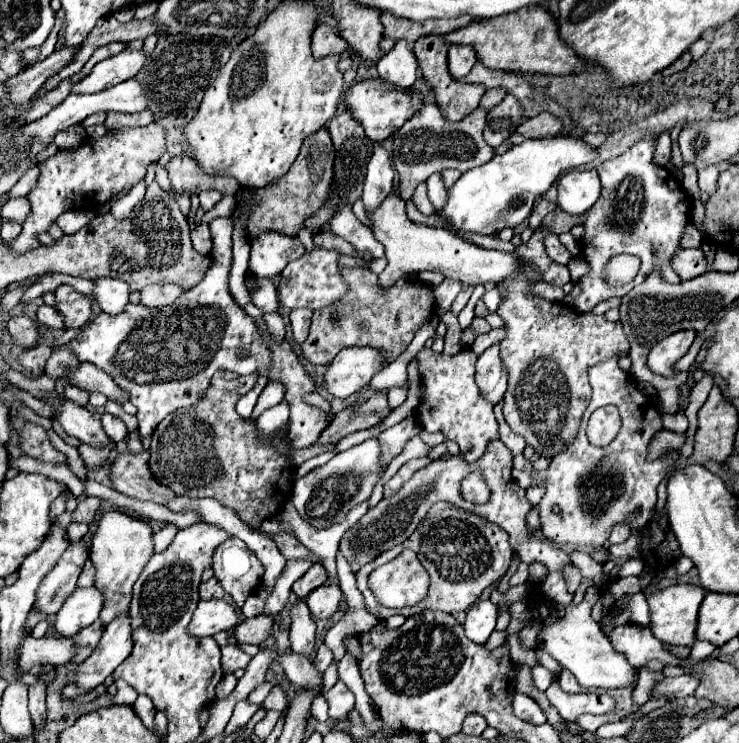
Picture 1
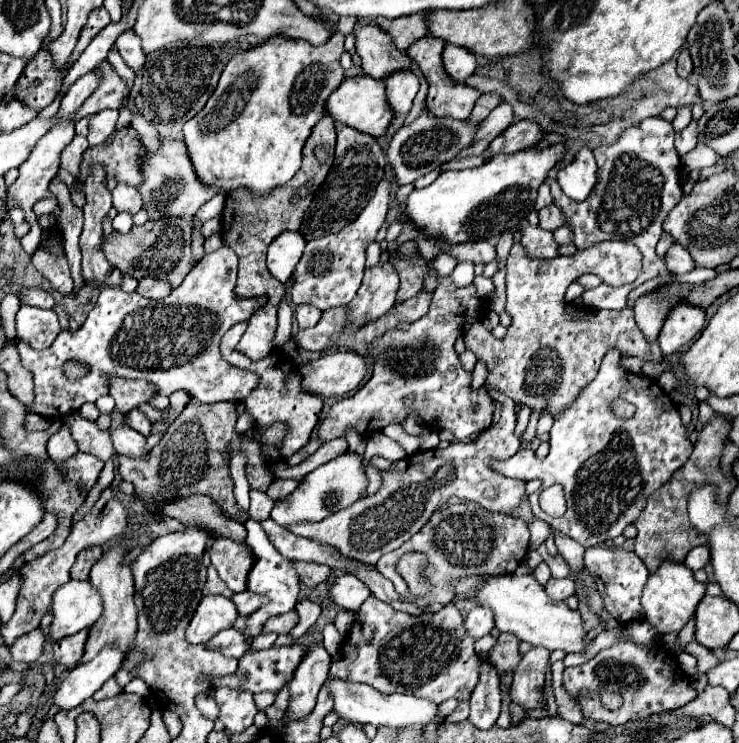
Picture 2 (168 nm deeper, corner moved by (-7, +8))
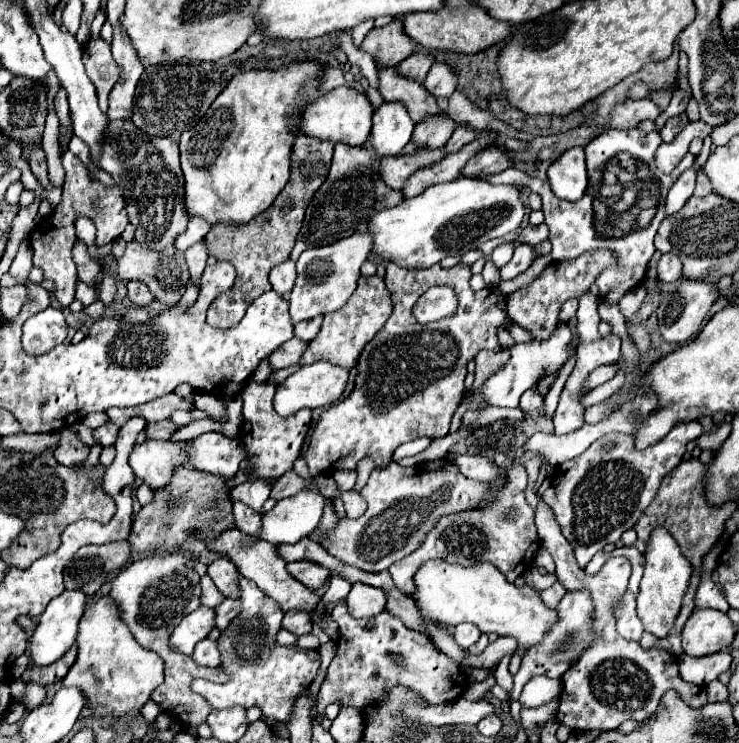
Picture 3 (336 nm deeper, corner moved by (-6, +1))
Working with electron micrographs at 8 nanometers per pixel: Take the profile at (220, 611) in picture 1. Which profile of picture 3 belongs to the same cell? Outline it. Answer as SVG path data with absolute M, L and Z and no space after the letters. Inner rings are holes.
M198 607L190 615L186 615L172 631L170 635L170 647L178 653L192 655L194 645L202 641L210 629L214 627L214 609L210 607Z

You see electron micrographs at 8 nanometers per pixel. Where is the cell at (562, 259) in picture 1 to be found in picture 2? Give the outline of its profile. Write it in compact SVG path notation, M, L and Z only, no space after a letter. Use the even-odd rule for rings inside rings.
M525 226L521 244L527 254L533 258L555 258L559 256L559 244L555 242L553 232L547 232L539 226Z

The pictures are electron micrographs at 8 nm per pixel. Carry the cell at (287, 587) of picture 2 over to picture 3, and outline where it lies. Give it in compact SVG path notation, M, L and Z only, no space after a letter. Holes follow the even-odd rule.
M246 577L240 579L240 603L242 611L234 617L230 627L226 627L218 637L218 649L222 651L220 667L230 675L230 681L216 685L204 679L194 683L194 691L206 697L206 701L216 709L226 707L260 707L264 717L272 717L276 721L286 723L292 717L292 709L296 699L306 691L306 687L314 681L320 655L318 650L294 649L290 646L276 645L276 635L282 623L282 609L280 605L264 595L258 585Z

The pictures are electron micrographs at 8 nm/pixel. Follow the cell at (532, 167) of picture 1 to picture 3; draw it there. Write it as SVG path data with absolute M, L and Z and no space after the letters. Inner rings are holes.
M458 177L448 183L440 183L436 187L428 187L424 193L412 199L404 199L400 205L380 211L370 219L368 233L372 233L372 257L380 261L396 263L404 269L426 269L436 263L440 263L448 255L464 255L470 249L478 249L480 243L504 237L508 233L514 233L524 217L524 205L520 201L522 191L508 185L490 185L484 179L466 179Z

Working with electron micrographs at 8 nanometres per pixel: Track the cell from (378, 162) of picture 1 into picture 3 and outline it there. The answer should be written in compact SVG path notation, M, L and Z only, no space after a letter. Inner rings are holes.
M356 233L346 239L336 241L334 245L326 247L314 247L306 249L298 263L298 279L290 293L290 319L292 323L314 319L316 315L326 315L330 311L338 311L342 303L348 301L348 297L356 289L356 281L360 277L360 267L370 255L370 235Z

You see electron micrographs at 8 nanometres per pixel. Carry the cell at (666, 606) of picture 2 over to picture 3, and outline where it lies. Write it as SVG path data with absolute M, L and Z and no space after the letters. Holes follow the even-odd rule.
M656 527L650 533L650 539L646 543L646 551L644 551L644 577L640 581L640 593L638 593L638 617L642 619L644 631L656 635L656 637L666 637L678 617L680 605L682 605L682 597L686 593L690 575L692 575L692 567L686 561L686 557L682 555L676 539L664 529L664 527Z

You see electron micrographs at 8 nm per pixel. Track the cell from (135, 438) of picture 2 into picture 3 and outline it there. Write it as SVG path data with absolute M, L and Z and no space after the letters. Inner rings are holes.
M202 433L192 441L146 441L142 445L136 445L130 455L130 467L134 469L134 475L140 477L152 491L158 491L170 483L178 467L190 467L230 479L238 473L244 459L246 451L238 439L228 439L220 433Z

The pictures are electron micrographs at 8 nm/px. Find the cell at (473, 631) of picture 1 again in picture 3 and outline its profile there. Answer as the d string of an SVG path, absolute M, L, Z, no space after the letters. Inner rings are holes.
M460 623L460 625L454 627L452 635L454 635L454 641L456 641L460 647L468 649L472 643L478 641L478 637L480 637L480 629L474 627L474 625L470 625L470 623Z

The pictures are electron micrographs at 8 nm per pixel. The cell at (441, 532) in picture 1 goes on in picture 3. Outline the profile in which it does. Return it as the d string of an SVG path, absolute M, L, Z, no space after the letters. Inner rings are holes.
M512 465L506 471L506 483L498 489L496 497L490 503L486 503L484 507L474 509L474 511L462 511L462 513L442 517L436 523L436 527L428 533L428 537L420 549L416 549L406 559L396 561L390 567L390 575L396 583L396 587L402 593L414 595L412 577L420 569L420 565L428 559L446 559L448 563L458 563L462 567L490 561L502 571L502 575L508 581L514 581L518 575L528 571L534 563L540 543L538 543L538 535L536 535L536 527L534 527L534 509L528 505L526 495L524 495L526 485L528 485L526 469L522 465ZM510 509L518 511L518 515L514 519L506 517L506 513Z

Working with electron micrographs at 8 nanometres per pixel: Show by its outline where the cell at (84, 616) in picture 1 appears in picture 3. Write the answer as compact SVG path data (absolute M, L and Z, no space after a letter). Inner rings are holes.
M64 591L62 595L58 595L48 603L46 611L38 617L38 625L32 637L28 639L28 653L32 663L50 665L58 661L74 645L78 623L80 623L80 617L84 615L84 601L86 601L86 595L82 591Z

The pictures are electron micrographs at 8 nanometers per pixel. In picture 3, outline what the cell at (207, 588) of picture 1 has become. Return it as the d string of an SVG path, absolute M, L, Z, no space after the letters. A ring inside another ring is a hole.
M208 575L200 577L200 587L202 587L202 597L200 597L200 603L206 605L206 607L216 607L224 601L224 595L216 589L216 585L212 583L212 579Z

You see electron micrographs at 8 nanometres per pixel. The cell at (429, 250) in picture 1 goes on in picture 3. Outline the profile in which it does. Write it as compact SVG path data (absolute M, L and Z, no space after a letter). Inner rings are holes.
M378 275L361 276L358 279L358 287L356 287L354 295L348 299L348 303L344 307L340 307L338 311L324 315L322 329L316 335L316 339L312 339L308 343L308 349L304 351L300 365L310 365L316 361L330 361L330 363L340 365L350 371L356 365L364 345L368 341L372 341L372 337L384 327L384 323L388 321L390 315L392 315L392 301L390 301L390 293L388 293L384 281L380 281Z

